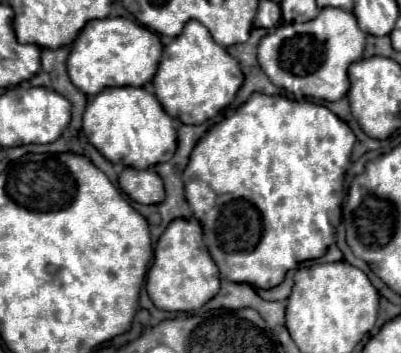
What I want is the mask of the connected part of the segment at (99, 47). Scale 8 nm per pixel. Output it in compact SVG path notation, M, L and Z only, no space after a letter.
M128 18L90 20L72 46L68 76L88 96L98 94L106 86L144 86L154 78L160 54L162 42L158 34Z

